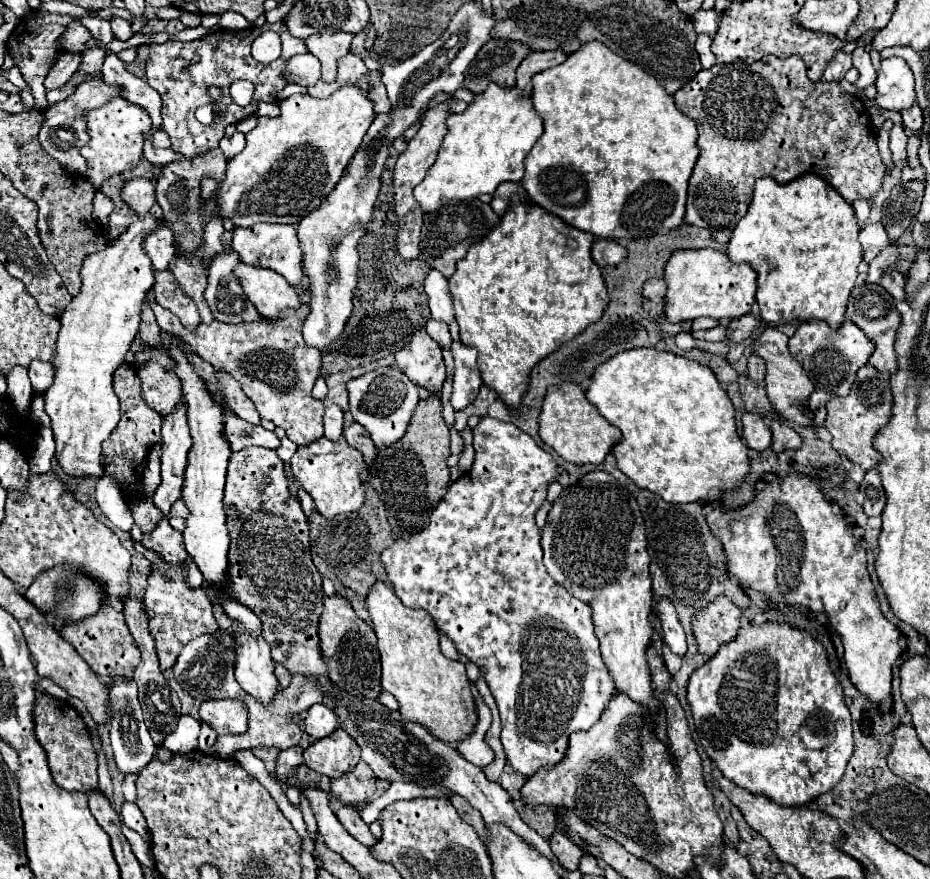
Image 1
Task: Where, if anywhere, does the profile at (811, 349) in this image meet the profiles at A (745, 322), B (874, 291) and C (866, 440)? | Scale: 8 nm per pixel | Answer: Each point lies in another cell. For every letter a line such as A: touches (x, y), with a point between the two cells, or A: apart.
A: apart
B: touches (865, 336)
C: touches (851, 386)

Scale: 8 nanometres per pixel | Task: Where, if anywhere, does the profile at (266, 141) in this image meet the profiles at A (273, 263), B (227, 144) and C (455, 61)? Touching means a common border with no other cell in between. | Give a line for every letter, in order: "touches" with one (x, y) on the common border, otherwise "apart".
A: touches (266, 222)
B: touches (241, 151)
C: touches (342, 172)

